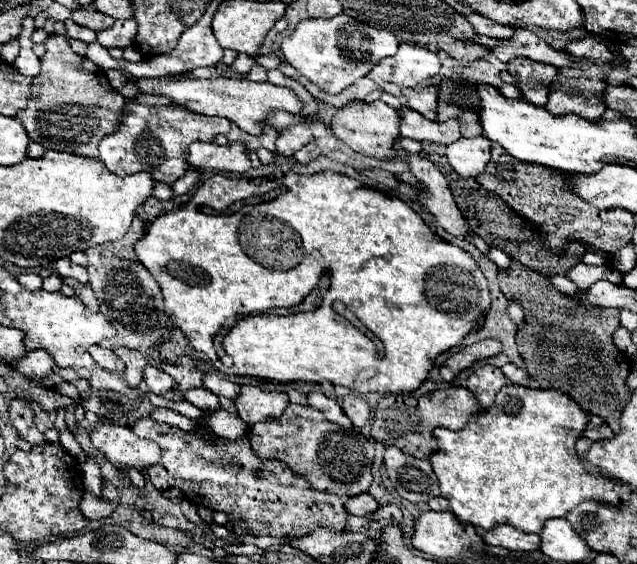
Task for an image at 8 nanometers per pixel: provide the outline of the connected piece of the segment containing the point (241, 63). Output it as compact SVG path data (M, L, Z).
M242 54L236 58L236 62L230 66L234 72L240 72L240 74L248 74L248 70L252 70L256 66L256 60L254 58L244 58Z

